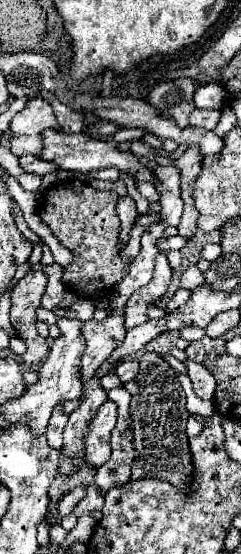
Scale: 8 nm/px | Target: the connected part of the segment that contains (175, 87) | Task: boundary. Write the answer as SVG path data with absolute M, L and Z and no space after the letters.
M174 79L158 83L150 89L148 103L158 107L158 111L176 121L178 127L188 127L188 117L194 111L194 89L196 81L192 79Z

